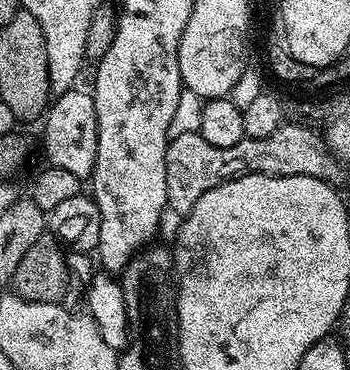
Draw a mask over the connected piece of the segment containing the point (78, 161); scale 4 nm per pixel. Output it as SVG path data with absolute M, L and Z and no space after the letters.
M76 87L58 94L46 106L45 116L42 118L43 125L43 153L47 156L46 164L53 169L61 171L69 171L73 175L77 175L81 179L90 178L95 160L97 159L97 107L95 106L95 98L90 92L87 93L82 87Z

